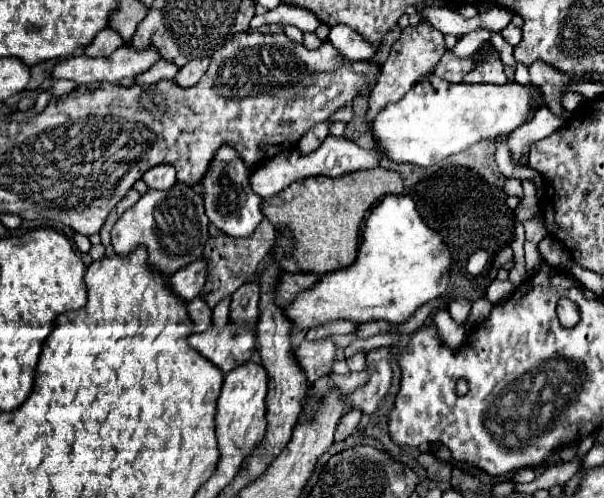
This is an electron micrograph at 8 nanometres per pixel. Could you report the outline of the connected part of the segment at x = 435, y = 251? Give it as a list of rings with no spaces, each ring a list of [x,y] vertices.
[[[386,195],[370,209],[364,221],[362,243],[352,265],[340,267],[322,275],[312,287],[298,293],[290,305],[284,307],[288,321],[300,331],[308,331],[332,321],[390,321],[402,323],[414,311],[442,295],[448,285],[450,253],[436,231],[432,231],[416,211],[410,195]]]

